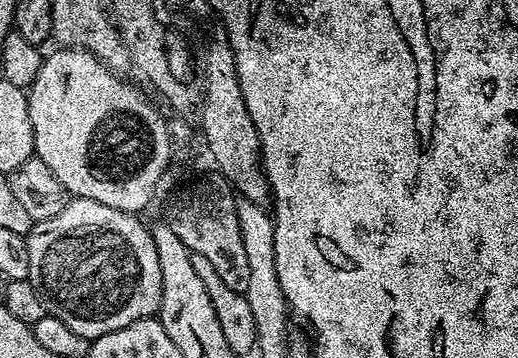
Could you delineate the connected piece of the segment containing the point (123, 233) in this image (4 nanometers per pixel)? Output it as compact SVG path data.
M79 197L67 200L60 213L49 220L33 222L27 236L30 249L30 273L27 279L38 289L47 314L58 317L70 325L74 333L90 341L114 329L122 329L139 319L153 318L159 312L162 301L162 269L158 265L158 249L154 249L149 224L131 211L110 209L98 201Z

